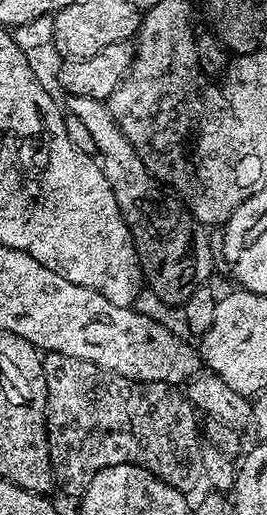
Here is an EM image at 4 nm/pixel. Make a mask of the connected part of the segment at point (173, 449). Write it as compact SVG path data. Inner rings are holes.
M48 352L43 355L42 361L44 364L44 375L46 376L46 388L48 389L48 447L50 448L50 460L52 461L52 477L58 490L60 486L62 493L79 496L87 490L90 480L94 480L94 476L98 476L98 472L118 464L141 466L144 470L149 470L158 480L170 484L170 488L175 490L191 492L196 485L201 485L204 469L202 468L202 452L200 451L202 430L198 422L196 426L198 414L187 397L181 391L180 394L176 391L179 389L175 385L167 382L135 382L126 376L118 376L106 368L98 368L98 364L90 364L86 360L78 360L74 356L66 356L65 354Z

